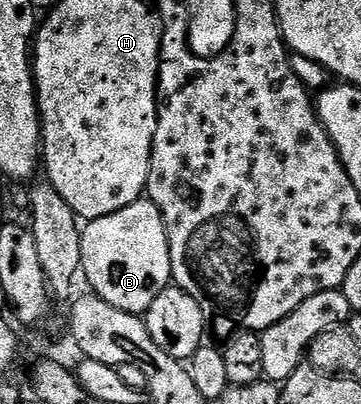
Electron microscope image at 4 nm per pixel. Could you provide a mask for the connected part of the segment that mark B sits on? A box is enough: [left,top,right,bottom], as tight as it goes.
[81,198,173,314]

